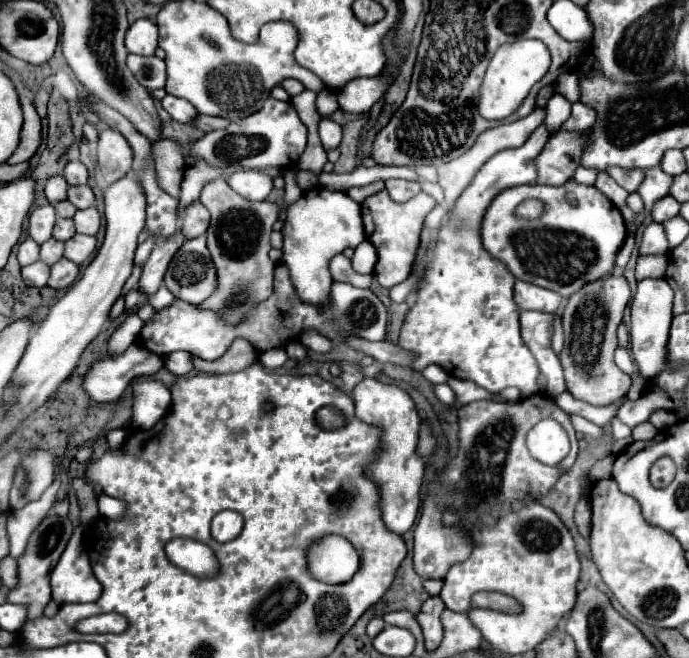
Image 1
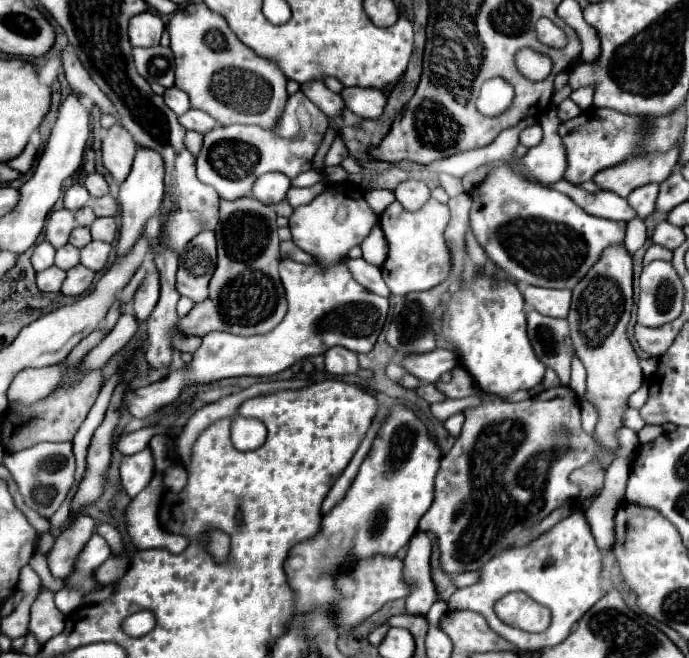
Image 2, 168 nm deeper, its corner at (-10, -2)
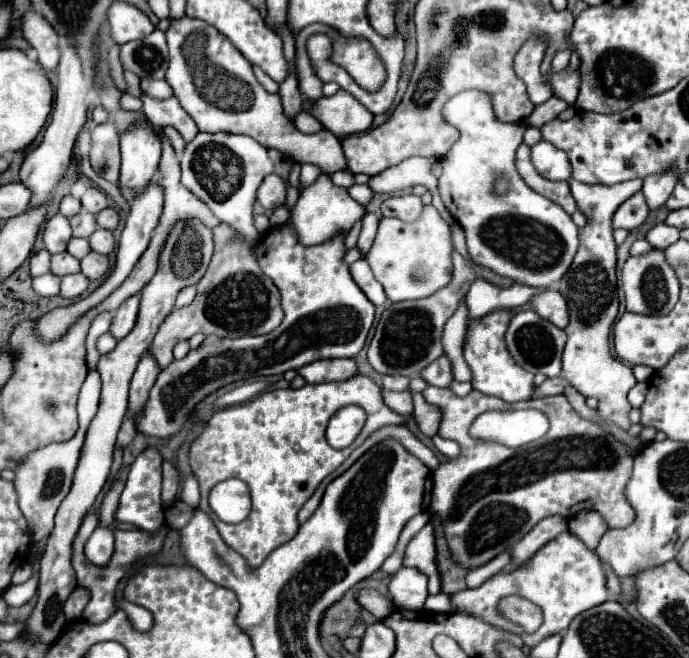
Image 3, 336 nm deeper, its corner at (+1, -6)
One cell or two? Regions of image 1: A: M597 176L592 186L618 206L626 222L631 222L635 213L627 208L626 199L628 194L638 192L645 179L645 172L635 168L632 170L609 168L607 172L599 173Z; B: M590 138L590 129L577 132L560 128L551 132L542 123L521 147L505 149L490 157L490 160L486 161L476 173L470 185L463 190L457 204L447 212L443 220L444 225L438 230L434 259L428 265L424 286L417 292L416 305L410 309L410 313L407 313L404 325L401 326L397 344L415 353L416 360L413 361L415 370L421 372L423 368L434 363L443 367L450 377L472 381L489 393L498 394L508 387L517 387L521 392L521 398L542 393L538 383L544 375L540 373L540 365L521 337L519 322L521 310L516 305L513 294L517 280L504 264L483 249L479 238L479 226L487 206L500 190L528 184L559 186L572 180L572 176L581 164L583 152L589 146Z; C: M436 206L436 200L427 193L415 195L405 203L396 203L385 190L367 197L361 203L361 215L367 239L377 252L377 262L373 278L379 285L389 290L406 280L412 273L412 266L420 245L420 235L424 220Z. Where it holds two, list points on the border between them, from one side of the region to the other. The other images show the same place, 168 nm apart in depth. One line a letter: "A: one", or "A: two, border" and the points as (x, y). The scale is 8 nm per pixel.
A: two, border (608, 171), (607, 173), (627, 194)
B: two, border (551, 132), (535, 160), (535, 183)
C: one

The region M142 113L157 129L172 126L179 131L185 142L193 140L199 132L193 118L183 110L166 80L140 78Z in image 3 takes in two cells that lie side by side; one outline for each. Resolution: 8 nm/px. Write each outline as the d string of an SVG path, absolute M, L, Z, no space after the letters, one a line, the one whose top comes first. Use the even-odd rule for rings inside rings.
M140 78L141 90L143 94L156 99L168 99L174 95L173 90L166 80L157 80L153 78Z
M146 94L141 95L142 113L149 118L157 129L172 126L179 131L185 142L193 140L199 132L193 118L183 110L175 95L168 99L156 99Z

